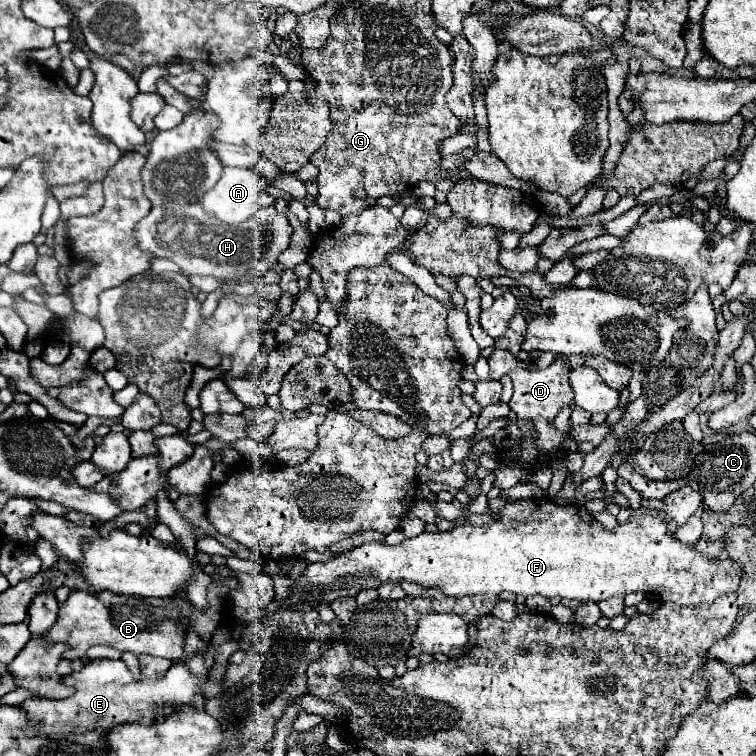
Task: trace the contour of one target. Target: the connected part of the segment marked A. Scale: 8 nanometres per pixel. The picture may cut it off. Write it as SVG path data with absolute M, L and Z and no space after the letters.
M227 166L227 168L223 168L219 182L201 198L201 204L207 212L215 214L219 220L239 224L239 222L255 216L261 208L269 208L275 204L275 198L271 194L267 194L267 186L269 186L269 182L265 178L261 178L255 170Z

